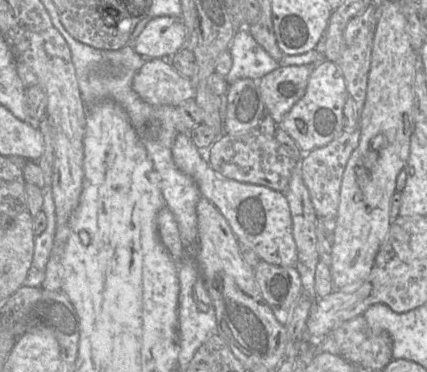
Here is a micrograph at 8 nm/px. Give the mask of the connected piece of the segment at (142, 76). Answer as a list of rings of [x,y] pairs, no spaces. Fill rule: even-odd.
[[[148,58],[134,75],[132,88],[144,101],[152,105],[177,106],[194,98],[196,94],[191,79],[180,74],[170,61],[164,58]]]

